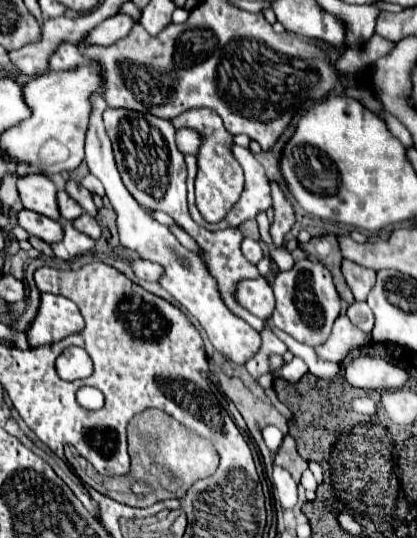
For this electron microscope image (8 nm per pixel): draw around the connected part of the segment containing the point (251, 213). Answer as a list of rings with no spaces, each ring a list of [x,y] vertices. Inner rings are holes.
[[[232,144],[230,150],[232,150],[234,158],[240,162],[240,166],[242,166],[242,170],[244,170],[246,184],[244,184],[244,192],[242,192],[242,196],[240,196],[240,202],[238,202],[238,204],[228,212],[228,216],[226,216],[222,222],[218,222],[218,224],[210,224],[210,222],[206,222],[206,220],[200,216],[198,208],[196,208],[194,183],[197,174],[197,159],[191,154],[184,156],[185,164],[188,166],[188,208],[190,208],[190,216],[192,216],[192,220],[194,220],[196,224],[200,224],[200,226],[206,228],[206,230],[238,228],[242,222],[246,222],[246,220],[250,220],[250,218],[256,218],[258,210],[268,210],[268,208],[272,206],[272,198],[270,198],[270,182],[268,182],[268,178],[266,178],[266,174],[264,174],[264,168],[260,166],[260,162],[252,156],[252,152],[250,152],[248,148],[242,148],[242,146],[238,146],[238,144]]]

